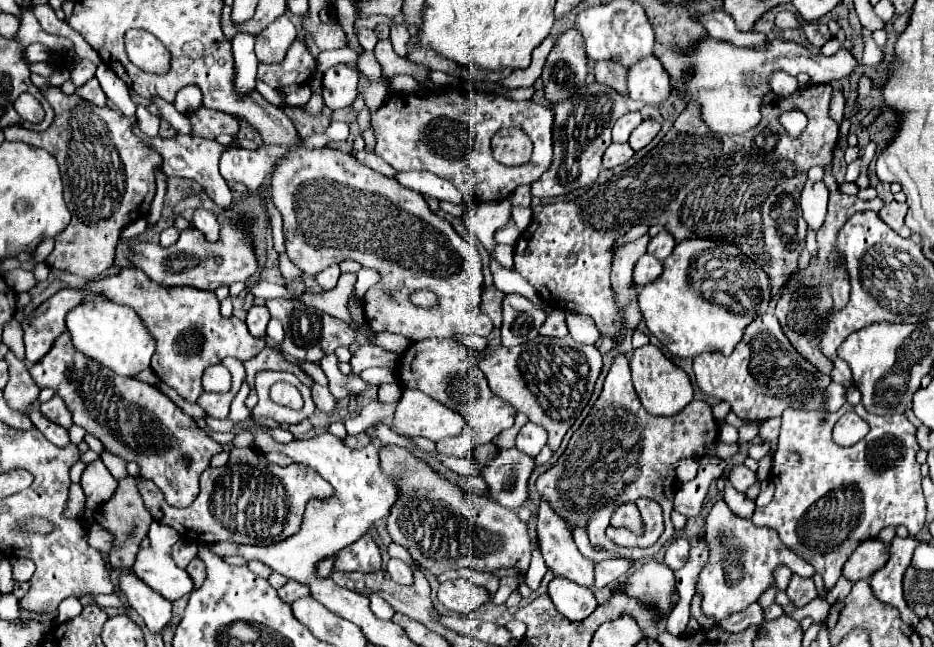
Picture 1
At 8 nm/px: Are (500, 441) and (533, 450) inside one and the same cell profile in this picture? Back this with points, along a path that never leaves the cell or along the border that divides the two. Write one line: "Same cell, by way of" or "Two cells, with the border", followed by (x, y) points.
Two cells, with the border (516, 446), (516, 439), (518, 433), (520, 432), (520, 429), (522, 429), (522, 427), (529, 422)

